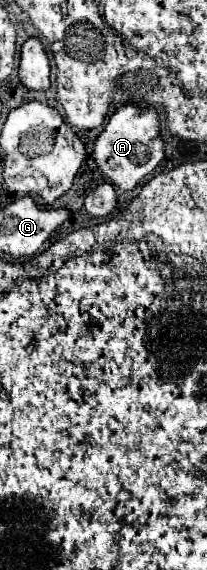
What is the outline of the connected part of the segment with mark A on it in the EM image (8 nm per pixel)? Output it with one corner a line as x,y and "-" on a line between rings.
133,103
119,107
95,141
97,165
111,179
111,183
123,191
131,191
163,161
163,157
165,145
161,139
159,111
155,107
137,107

